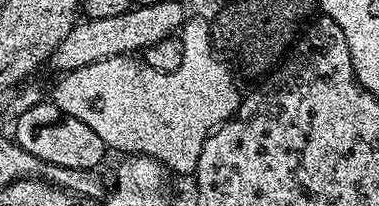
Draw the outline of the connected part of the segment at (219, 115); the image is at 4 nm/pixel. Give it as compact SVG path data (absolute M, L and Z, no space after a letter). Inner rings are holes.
M188 18L181 28L183 35L183 56L179 59L179 68L166 75L163 71L154 71L130 54L109 56L93 64L87 64L76 71L68 71L55 87L53 102L69 117L85 121L97 137L112 152L123 151L124 156L148 155L163 164L168 172L190 176L201 157L205 141L221 124L233 118L241 102L241 90L235 84L231 71L222 63L220 52L211 42L211 28L208 20Z

